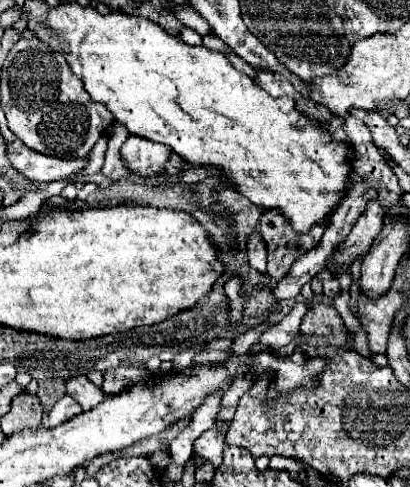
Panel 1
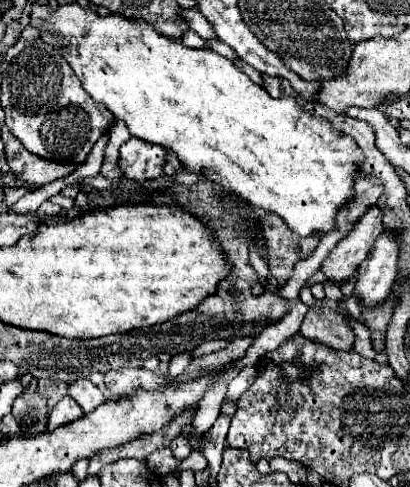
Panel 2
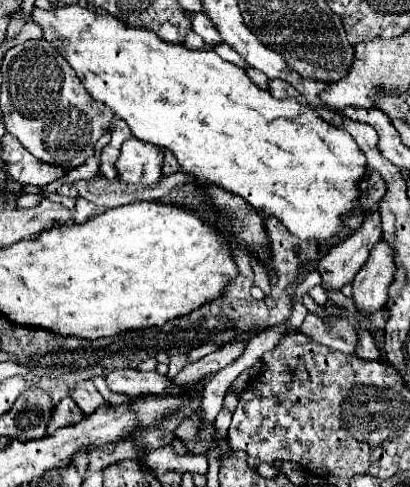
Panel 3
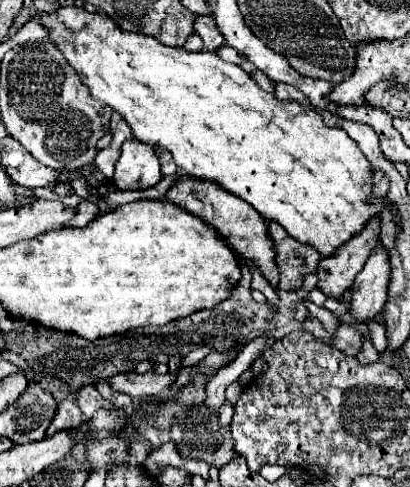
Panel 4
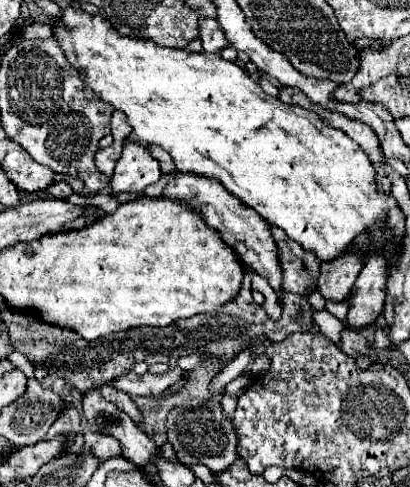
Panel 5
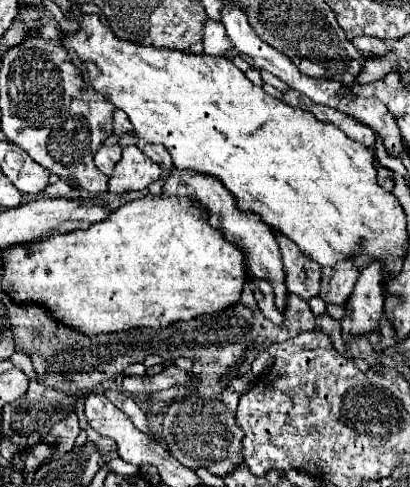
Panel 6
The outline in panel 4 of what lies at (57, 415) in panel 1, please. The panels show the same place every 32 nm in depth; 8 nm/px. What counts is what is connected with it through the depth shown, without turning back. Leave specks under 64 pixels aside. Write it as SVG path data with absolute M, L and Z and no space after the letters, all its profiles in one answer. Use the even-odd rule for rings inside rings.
M62 400L56 420L52 420L52 424L48 428L48 436L54 436L60 430L76 430L80 426L80 422L82 422L82 412L74 404L74 400Z

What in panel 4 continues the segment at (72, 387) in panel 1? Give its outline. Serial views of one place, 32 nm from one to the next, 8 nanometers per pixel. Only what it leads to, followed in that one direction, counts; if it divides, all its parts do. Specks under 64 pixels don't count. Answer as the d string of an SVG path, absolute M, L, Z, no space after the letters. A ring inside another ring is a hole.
M84 386L84 388L80 388L80 390L78 390L78 394L76 394L76 402L78 402L78 406L80 406L82 414L84 414L88 420L92 420L94 412L96 412L96 410L100 410L100 408L114 410L114 406L98 394L96 386Z

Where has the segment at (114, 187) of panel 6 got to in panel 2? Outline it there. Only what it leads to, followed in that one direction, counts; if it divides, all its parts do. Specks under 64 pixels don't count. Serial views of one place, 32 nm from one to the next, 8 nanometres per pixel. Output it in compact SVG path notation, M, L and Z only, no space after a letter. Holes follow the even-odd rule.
M134 136L122 144L120 148L120 170L126 180L146 182L162 176L162 168L166 162L166 150L148 144L144 140L136 140Z

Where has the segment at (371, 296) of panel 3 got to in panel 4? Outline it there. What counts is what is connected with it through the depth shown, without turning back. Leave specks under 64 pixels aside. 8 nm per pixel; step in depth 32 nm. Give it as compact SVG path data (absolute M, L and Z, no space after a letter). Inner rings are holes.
M376 246L366 260L362 272L352 284L350 298L350 318L352 322L370 322L376 314L382 312L386 304L386 288L390 280L388 252L384 246Z

